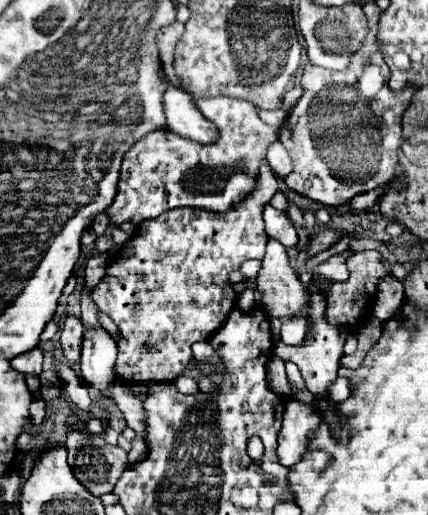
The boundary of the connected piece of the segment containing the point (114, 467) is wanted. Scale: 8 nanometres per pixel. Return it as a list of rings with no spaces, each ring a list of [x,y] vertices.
[[[72,431],[72,433],[68,433],[66,449],[68,449],[68,463],[74,471],[74,477],[96,497],[100,497],[102,493],[110,493],[114,489],[118,477],[128,467],[126,451],[120,447],[108,445],[102,435],[90,435],[86,431]]]

